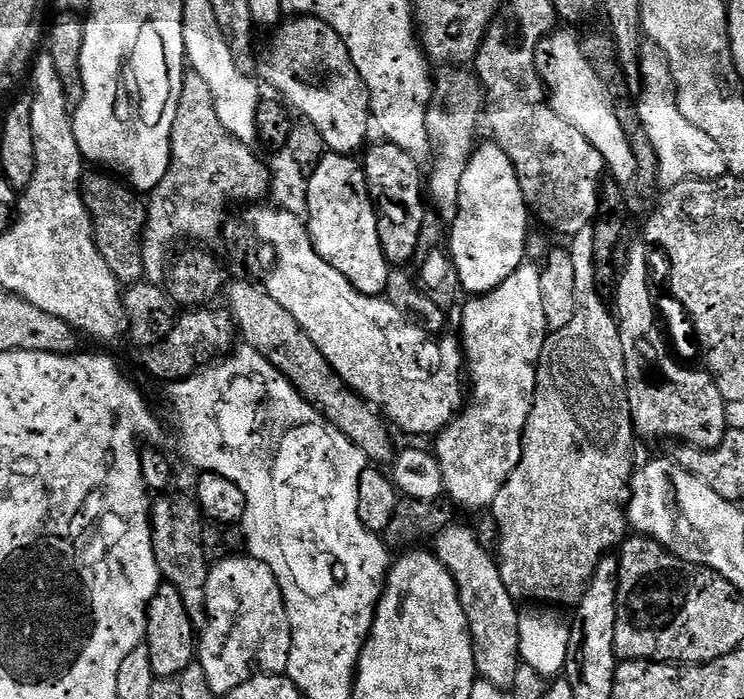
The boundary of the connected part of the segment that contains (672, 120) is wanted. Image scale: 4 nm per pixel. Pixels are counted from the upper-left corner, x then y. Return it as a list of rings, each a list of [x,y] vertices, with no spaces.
[[[645,50],[640,54],[638,99],[640,121],[660,163],[661,189],[670,189],[683,180],[717,180],[728,172],[722,150],[718,150],[718,142],[714,142],[710,134],[702,134],[702,130],[694,126],[694,122],[686,122],[676,101],[676,83],[668,59],[659,50]]]

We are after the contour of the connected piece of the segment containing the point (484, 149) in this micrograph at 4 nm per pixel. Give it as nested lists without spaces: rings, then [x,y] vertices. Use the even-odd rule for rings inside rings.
[[[495,142],[481,143],[475,149],[468,163],[466,174],[462,174],[462,190],[458,194],[458,214],[456,221],[450,225],[450,251],[452,261],[458,270],[461,289],[468,294],[487,294],[493,292],[514,270],[525,263],[526,249],[530,239],[528,220],[530,209],[524,200],[522,186],[518,186],[518,174],[506,158],[506,154]]]

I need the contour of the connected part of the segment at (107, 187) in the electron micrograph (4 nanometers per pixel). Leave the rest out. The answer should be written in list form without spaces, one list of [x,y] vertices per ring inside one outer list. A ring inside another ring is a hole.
[[[88,170],[81,175],[80,197],[92,219],[96,245],[102,258],[106,258],[106,266],[110,266],[121,285],[141,283],[145,279],[142,237],[148,221],[145,201],[127,183],[100,170]]]

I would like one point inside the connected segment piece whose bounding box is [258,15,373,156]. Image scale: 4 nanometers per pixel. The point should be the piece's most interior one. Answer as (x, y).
(309, 65)

